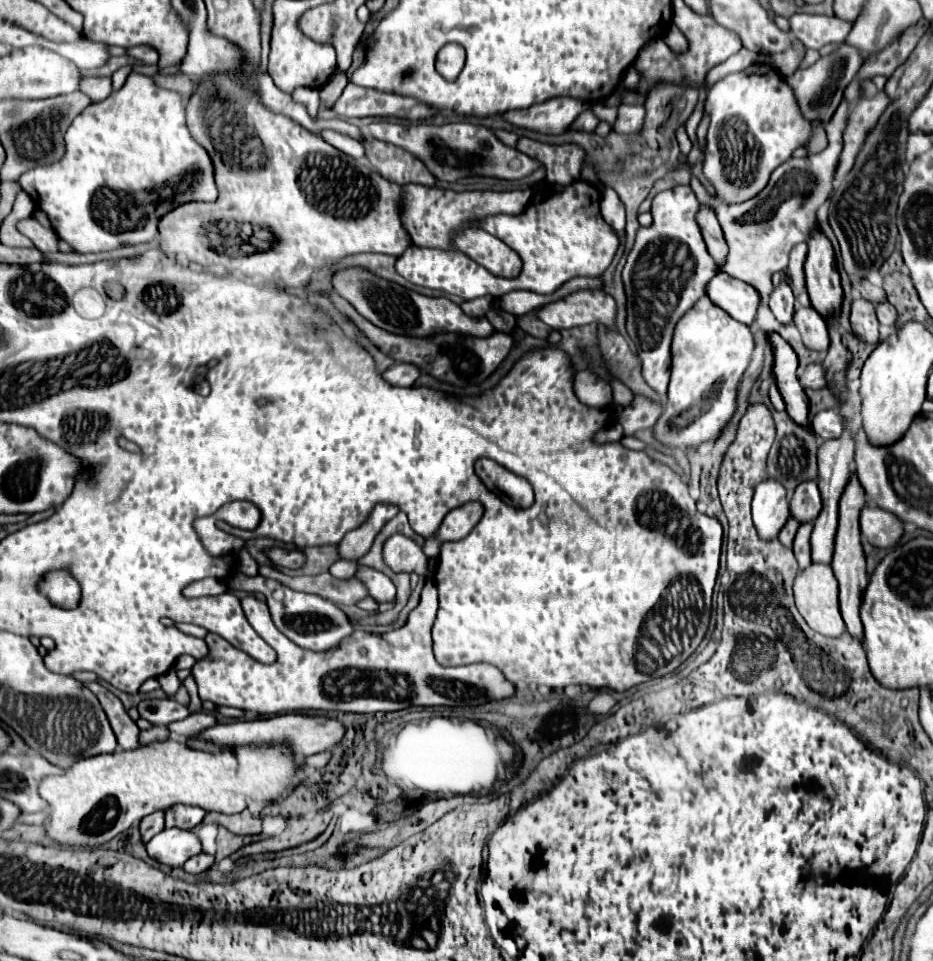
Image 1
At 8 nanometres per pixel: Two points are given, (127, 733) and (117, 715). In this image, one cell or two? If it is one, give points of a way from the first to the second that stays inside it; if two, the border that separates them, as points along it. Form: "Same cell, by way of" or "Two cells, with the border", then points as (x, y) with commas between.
Same cell, by way of (128, 722)

